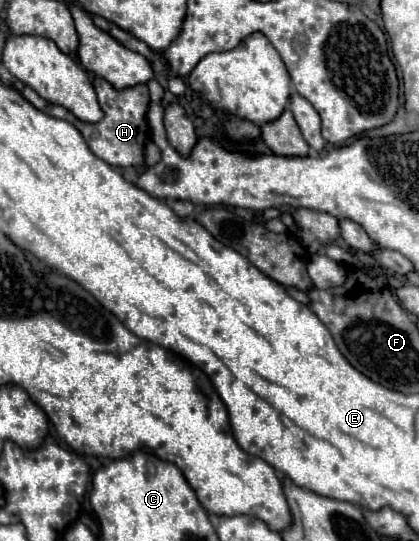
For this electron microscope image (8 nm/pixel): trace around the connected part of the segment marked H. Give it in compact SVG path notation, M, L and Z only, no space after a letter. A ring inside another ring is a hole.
M93 78L93 82L97 86L103 86L103 94L107 94L105 98L101 98L101 106L103 106L103 112L105 112L105 118L97 124L87 124L87 122L81 122L79 118L75 118L69 110L61 108L61 106L55 106L55 104L49 104L47 100L43 100L33 88L25 86L23 88L23 98L27 102L31 102L37 110L45 112L45 114L51 114L55 118L61 118L61 120L67 120L71 122L85 138L89 150L105 160L107 164L111 166L143 166L145 164L145 158L143 158L143 148L145 148L145 142L149 140L149 126L147 126L147 108L149 108L149 90L147 90L147 84L137 84L137 86L131 86L131 88L123 88L123 90L117 90L113 88L107 80L103 78ZM109 94L113 94L113 100L109 100Z

